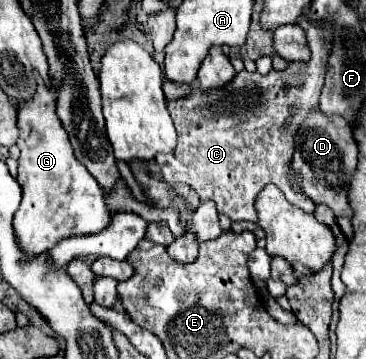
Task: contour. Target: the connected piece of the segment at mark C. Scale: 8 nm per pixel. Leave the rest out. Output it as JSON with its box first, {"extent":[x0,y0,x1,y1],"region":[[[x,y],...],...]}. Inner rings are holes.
{"extent":[156,21,332,223],"region":[[[308,21],[306,39],[310,47],[308,61],[292,61],[284,71],[272,69],[268,75],[242,71],[224,89],[210,93],[200,93],[194,83],[186,99],[168,103],[170,117],[178,131],[178,147],[170,155],[158,155],[156,161],[170,185],[190,185],[200,195],[200,201],[214,201],[218,213],[228,215],[232,221],[256,223],[254,201],[266,183],[278,185],[292,205],[310,215],[314,213],[316,205],[296,193],[286,179],[296,129],[308,113],[318,107],[328,65],[328,49],[332,49],[332,41],[324,41],[324,29],[312,25],[312,21]],[[292,107],[296,107],[296,113],[290,117]]]}

